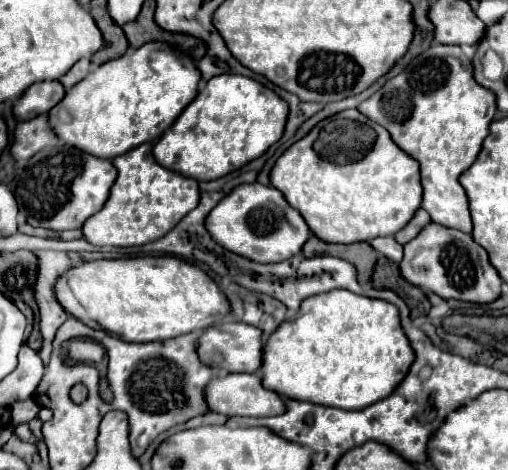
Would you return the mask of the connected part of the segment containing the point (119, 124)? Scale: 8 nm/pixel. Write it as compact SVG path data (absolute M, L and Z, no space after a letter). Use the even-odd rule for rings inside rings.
M145 43L143 47L125 53L123 57L103 63L99 69L89 73L87 79L69 89L61 105L49 111L49 123L61 141L77 149L85 149L85 153L91 153L95 157L115 159L139 147L141 143L155 143L163 135L163 131L173 125L181 111L195 99L199 79L201 73L197 67L193 67L193 59L187 53L181 53L179 57L179 51L167 43Z

